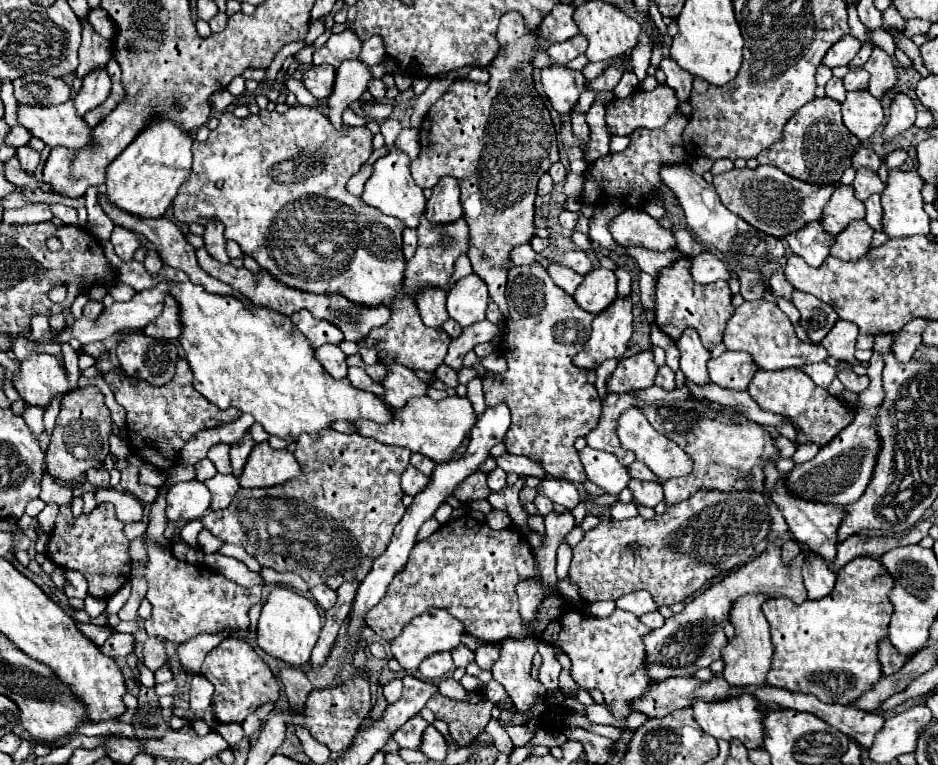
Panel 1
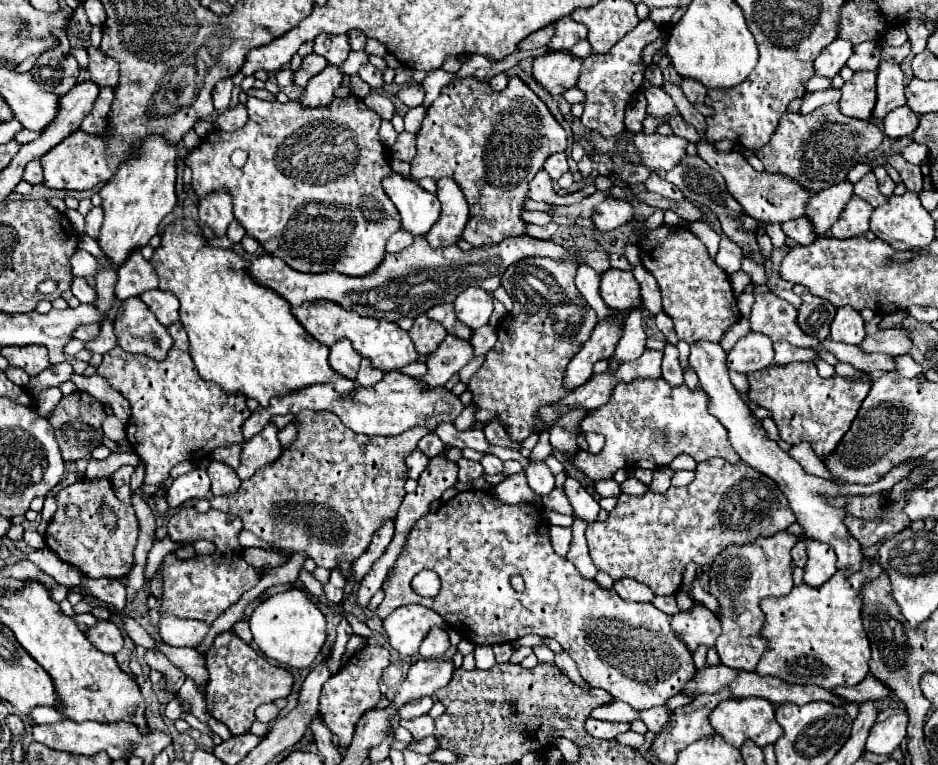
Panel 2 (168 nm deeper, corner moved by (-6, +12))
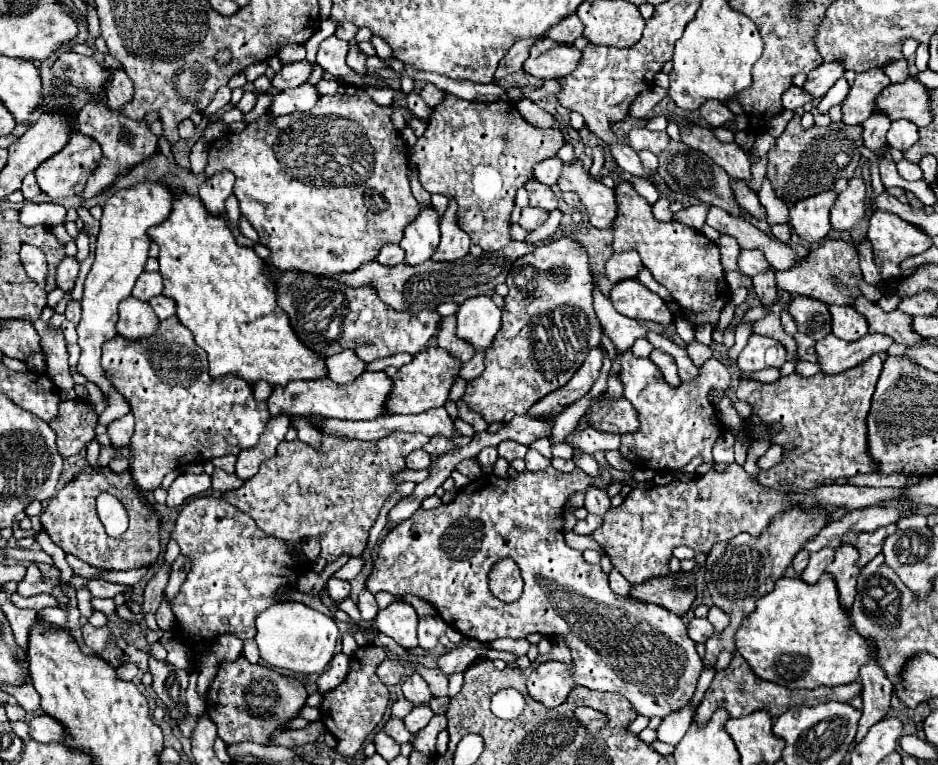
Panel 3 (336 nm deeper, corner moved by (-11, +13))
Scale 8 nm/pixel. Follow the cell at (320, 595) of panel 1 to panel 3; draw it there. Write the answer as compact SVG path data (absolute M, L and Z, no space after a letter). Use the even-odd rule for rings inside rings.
M329 578L329 582L327 582L327 592L329 592L329 596L331 596L335 602L341 602L341 600L345 600L345 598L349 596L351 586L349 586L347 580Z

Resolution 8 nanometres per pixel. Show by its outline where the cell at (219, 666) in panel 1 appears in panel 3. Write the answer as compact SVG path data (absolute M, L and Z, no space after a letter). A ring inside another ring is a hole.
M239 656L237 662L223 662L207 692L209 718L217 724L219 738L227 746L239 742L269 746L273 732L285 730L287 722L299 716L305 702L307 690L297 678L283 676L267 666L251 664L245 660L245 656Z

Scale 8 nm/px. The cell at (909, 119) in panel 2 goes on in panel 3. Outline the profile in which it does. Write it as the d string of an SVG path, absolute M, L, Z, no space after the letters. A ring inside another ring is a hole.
M895 120L895 122L891 122L891 128L887 132L887 144L891 148L897 148L897 150L905 152L917 140L919 140L919 132L909 120Z

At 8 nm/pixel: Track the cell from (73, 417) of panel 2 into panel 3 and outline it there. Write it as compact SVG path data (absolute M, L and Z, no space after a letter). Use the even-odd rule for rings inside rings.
M67 400L59 406L59 416L49 424L57 434L57 450L63 458L79 454L95 438L97 414L83 400Z

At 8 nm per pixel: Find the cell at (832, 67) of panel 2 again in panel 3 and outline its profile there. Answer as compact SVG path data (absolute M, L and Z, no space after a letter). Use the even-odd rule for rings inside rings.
M825 62L819 68L815 68L811 74L807 74L807 80L803 84L803 90L811 98L823 98L829 88L845 74L843 66L837 62Z

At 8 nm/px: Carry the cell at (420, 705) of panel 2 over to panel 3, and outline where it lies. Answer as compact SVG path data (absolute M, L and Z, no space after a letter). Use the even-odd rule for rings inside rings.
M413 672L411 676L407 676L407 678L403 680L401 688L403 688L403 696L405 696L407 700L411 700L413 704L425 704L425 702L429 702L429 700L433 698L433 694L429 692L427 682L425 682L425 680L421 678L421 674L417 674L417 672Z

